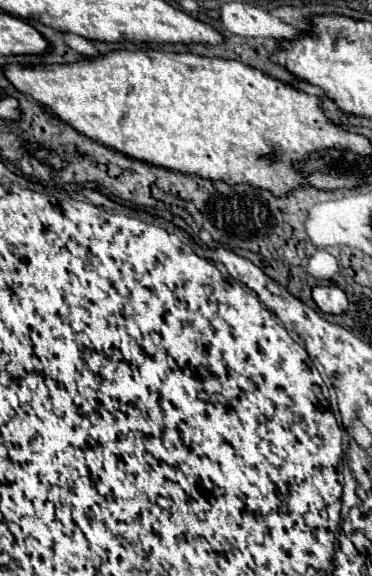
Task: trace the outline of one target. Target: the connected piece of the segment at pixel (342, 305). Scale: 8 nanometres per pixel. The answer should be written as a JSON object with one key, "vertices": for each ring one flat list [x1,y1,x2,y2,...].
{"vertices":[[328,285,328,287,314,287,312,289,312,299,316,301,316,305,320,307,322,313,334,313,340,315,348,309,348,299,346,293,336,287,336,285]]}

